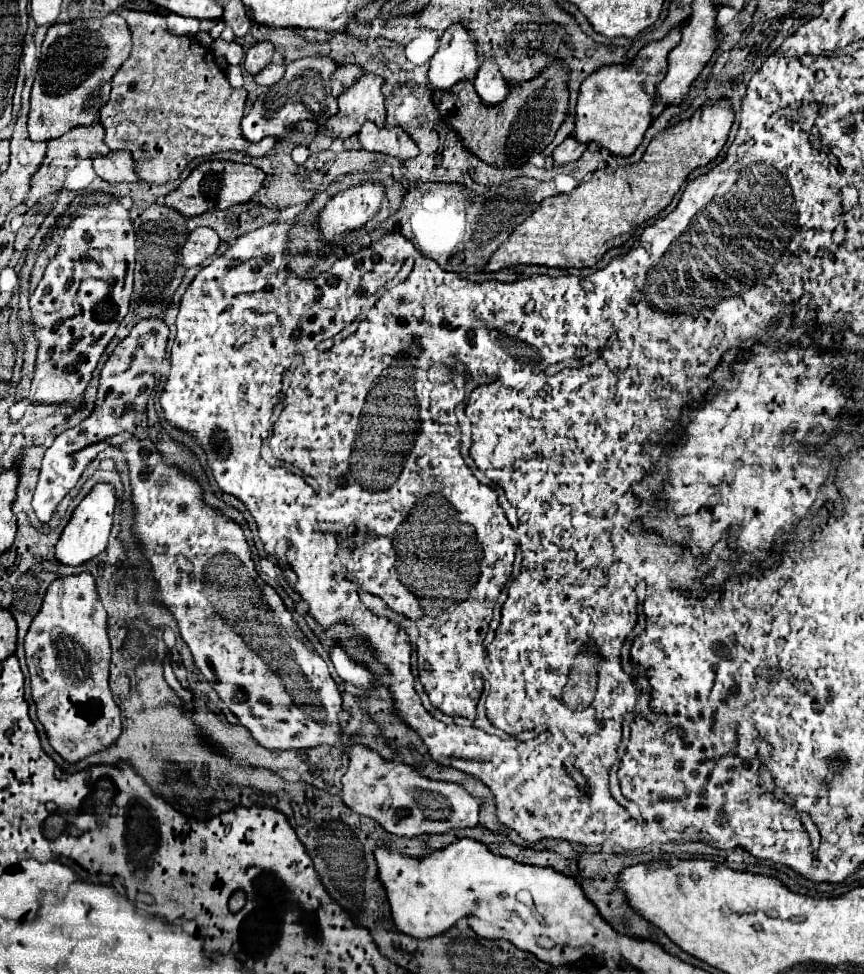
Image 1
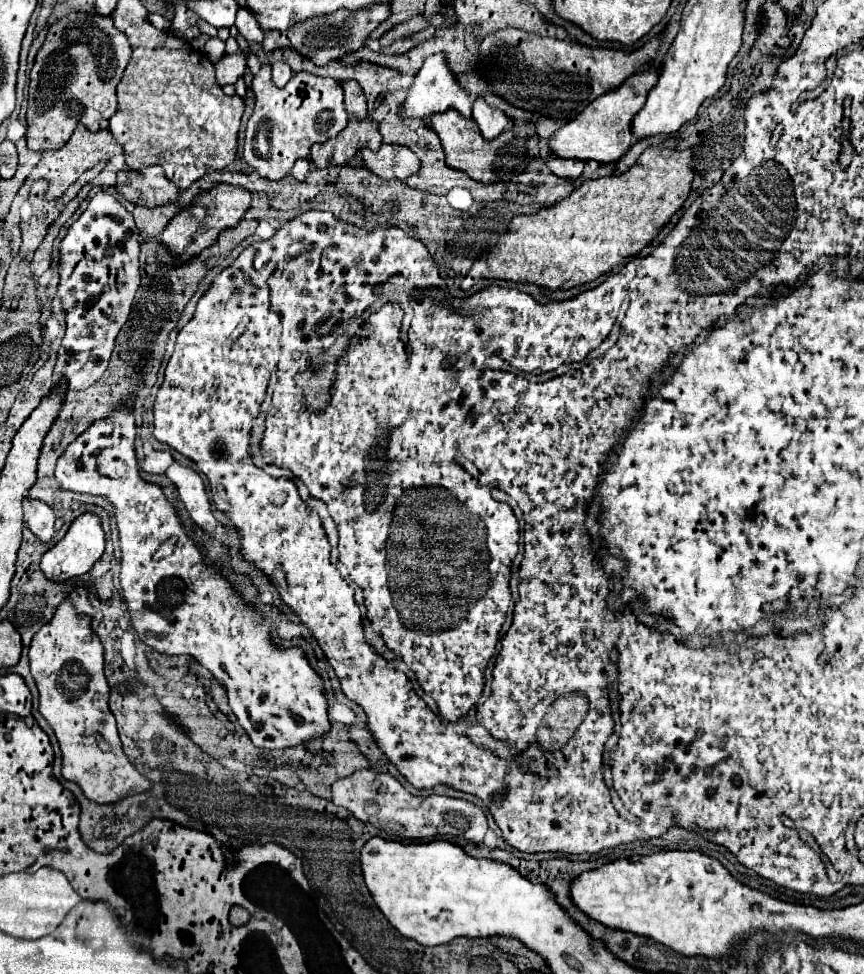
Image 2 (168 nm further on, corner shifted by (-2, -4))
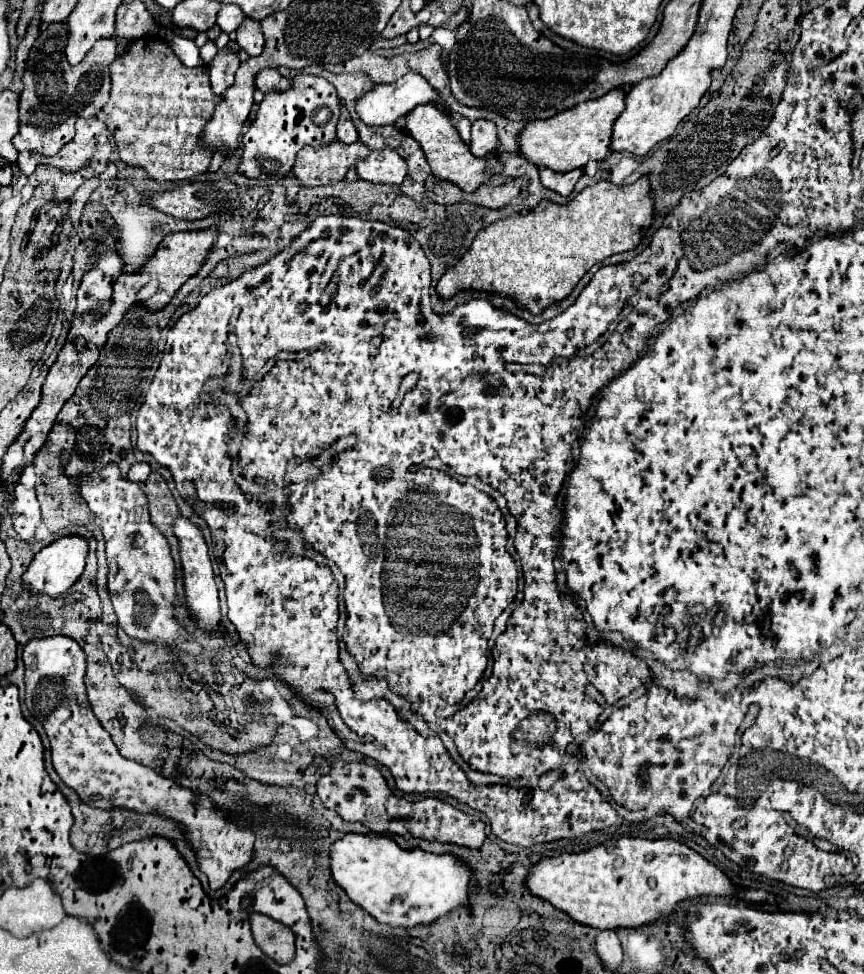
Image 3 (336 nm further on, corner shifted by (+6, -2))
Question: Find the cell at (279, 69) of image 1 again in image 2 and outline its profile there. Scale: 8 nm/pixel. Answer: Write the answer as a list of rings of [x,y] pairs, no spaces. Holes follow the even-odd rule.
[[[282,61],[272,63],[272,81],[276,87],[284,87],[290,81],[290,77],[292,77],[292,69],[286,63]]]

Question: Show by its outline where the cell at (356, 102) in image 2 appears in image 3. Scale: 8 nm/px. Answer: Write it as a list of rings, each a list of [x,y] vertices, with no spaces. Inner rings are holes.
[[[340,105],[340,121],[338,121],[338,139],[342,143],[354,143],[358,141],[358,131],[350,119],[350,113],[346,105]]]

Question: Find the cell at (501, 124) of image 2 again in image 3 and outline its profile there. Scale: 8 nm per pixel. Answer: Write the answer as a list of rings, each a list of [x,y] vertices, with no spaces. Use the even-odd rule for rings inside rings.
[[[476,119],[472,123],[472,139],[470,139],[470,151],[476,157],[484,157],[486,153],[494,151],[498,143],[496,125],[488,119]]]

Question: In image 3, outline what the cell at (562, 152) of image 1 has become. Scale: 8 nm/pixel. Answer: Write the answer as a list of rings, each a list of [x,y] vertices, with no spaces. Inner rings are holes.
[[[540,169],[540,181],[548,189],[552,189],[560,195],[570,195],[576,181],[580,179],[580,175],[582,175],[582,169],[572,169],[572,171],[566,171],[566,173],[558,173],[558,171],[552,171],[552,169]]]

